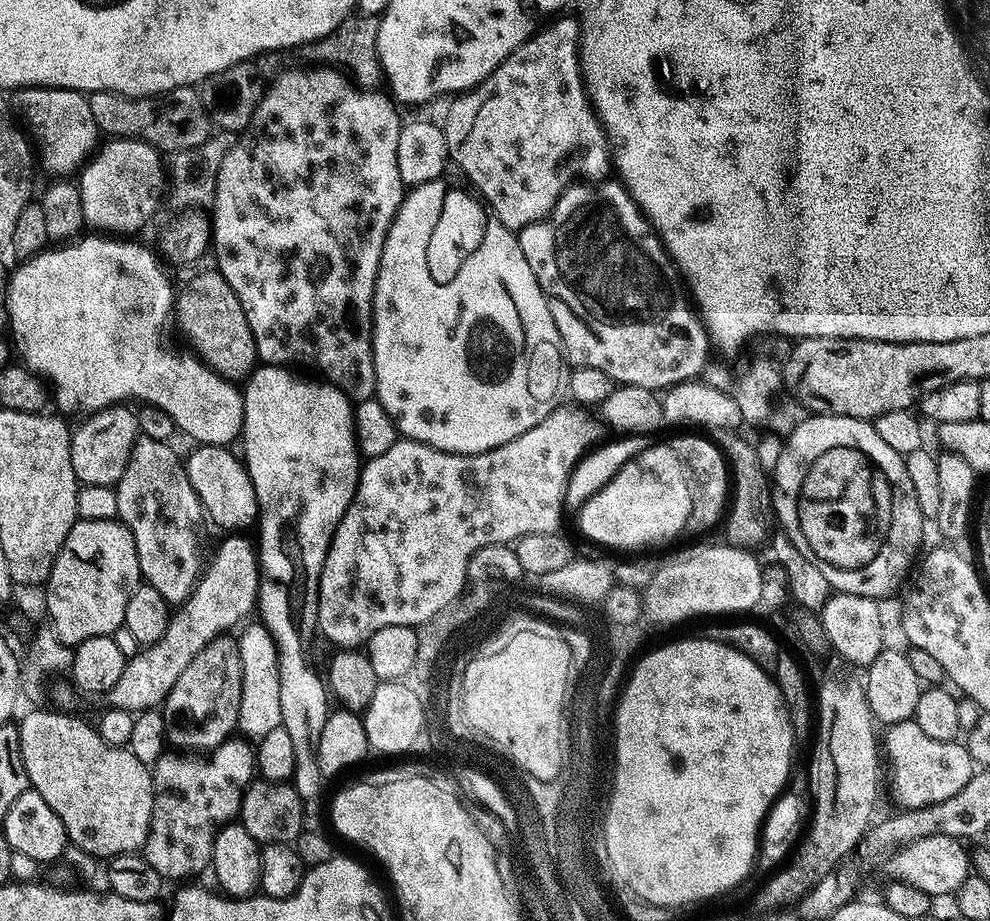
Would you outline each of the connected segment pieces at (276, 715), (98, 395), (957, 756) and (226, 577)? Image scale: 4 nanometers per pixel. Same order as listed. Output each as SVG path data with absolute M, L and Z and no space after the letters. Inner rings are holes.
M259 621L248 625L237 637L239 661L242 662L242 698L239 702L239 731L259 738L281 727L278 652L269 629Z
M88 234L83 238L77 239L75 242L65 243L63 246L56 246L51 250L45 250L38 253L32 259L25 261L19 265L17 272L13 271L8 278L8 297L4 305L8 308L7 323L12 326L12 336L16 339L14 342L15 351L20 351L23 367L34 372L41 377L50 381L51 387L54 389L54 404L56 404L61 413L69 414L77 408L78 411L84 413L94 413L102 408L110 408L119 405L121 402L128 402L131 396L137 396L140 402L144 404L153 404L162 410L166 410L166 414L170 414L170 418L176 423L177 429L181 433L185 432L190 439L196 440L200 444L219 444L221 446L231 445L231 440L241 435L244 426L244 398L241 389L237 387L233 381L224 379L218 373L212 371L202 360L188 356L175 356L172 352L167 352L160 345L160 327L167 320L170 320L170 309L174 304L174 290L172 292L172 284L168 281L166 273L160 269L157 255L153 254L140 244L131 244L133 241L128 238L107 238L102 234Z
M915 719L893 724L887 732L886 744L892 762L896 792L908 802L910 808L946 802L946 798L954 798L954 794L958 794L958 790L962 790L962 786L970 782L974 763L963 743L955 740L938 742L935 738L929 738L917 726Z
M228 534L216 548L208 569L196 581L196 587L188 599L179 605L180 612L171 617L166 626L166 634L157 644L147 645L125 663L118 682L108 689L107 702L113 708L121 708L133 714L152 710L163 703L170 694L178 674L186 670L196 655L209 640L217 634L232 630L236 623L257 607L260 584L260 563L257 560L257 545L247 540L244 534ZM204 574L204 577L203 577Z

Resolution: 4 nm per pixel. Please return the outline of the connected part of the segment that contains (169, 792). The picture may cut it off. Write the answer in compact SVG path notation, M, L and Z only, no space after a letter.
M229 738L223 740L223 742L217 747L211 749L207 754L188 754L192 756L179 756L180 752L176 750L168 750L163 754L156 757L156 763L151 765L150 771L152 774L152 786L154 789L154 795L152 797L152 821L148 823L148 836L144 840L144 846L142 849L142 857L150 867L158 872L165 881L170 880L184 880L187 876L196 876L200 871L207 869L212 862L212 851L214 850L214 842L216 841L217 832L224 826L233 823L240 815L240 807L244 801L244 792L254 780L254 769L256 767L256 757L254 755L253 745L249 743L247 739Z

